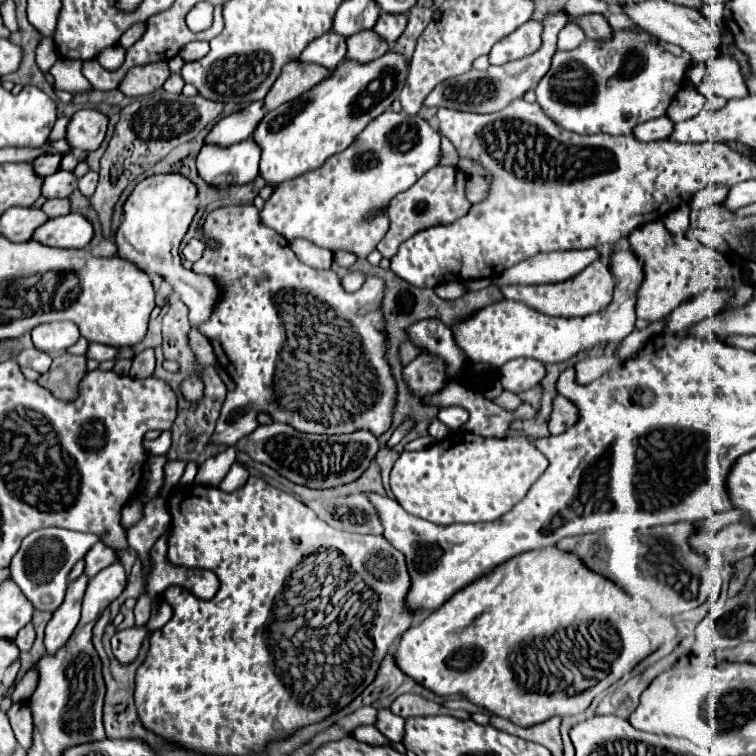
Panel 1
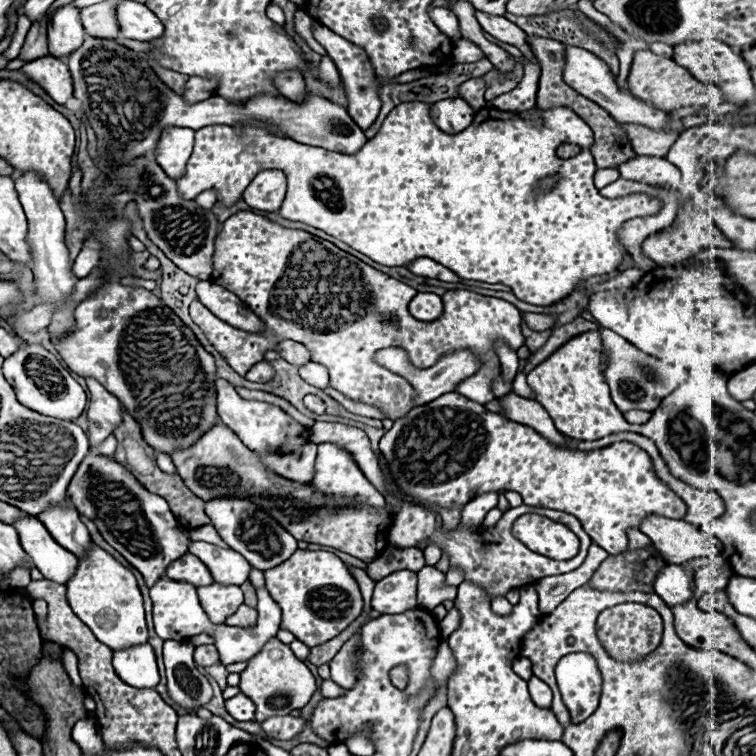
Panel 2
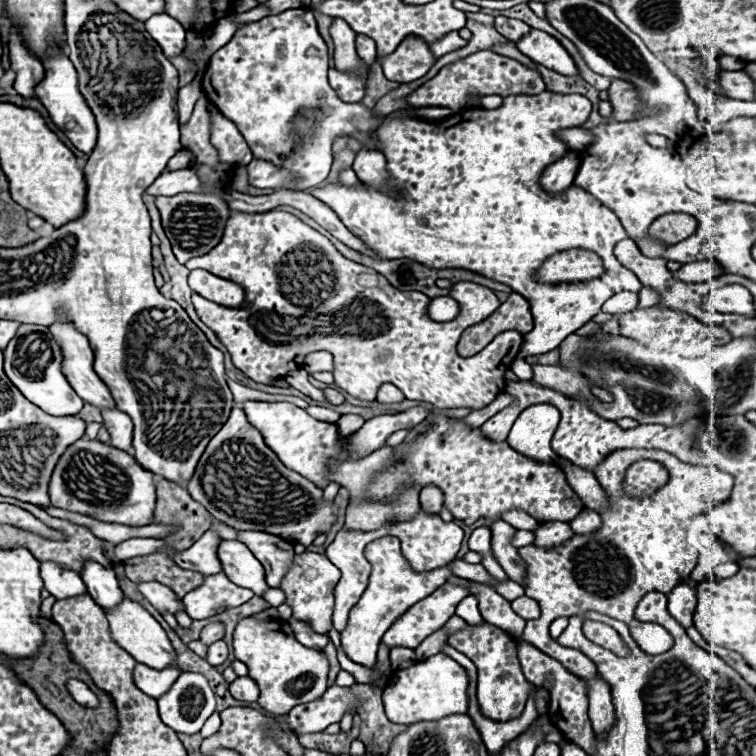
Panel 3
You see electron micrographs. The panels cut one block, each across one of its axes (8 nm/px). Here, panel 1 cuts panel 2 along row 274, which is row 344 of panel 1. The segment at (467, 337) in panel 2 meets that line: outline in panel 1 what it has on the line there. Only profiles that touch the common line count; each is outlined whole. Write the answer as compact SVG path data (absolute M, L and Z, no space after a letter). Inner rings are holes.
M254 204L216 208L208 214L204 230L198 230L198 240L206 242L204 232L208 238L216 240L220 248L216 242L208 240L210 248L206 246L204 256L192 270L214 276L224 284L226 294L208 324L202 324L200 332L208 336L218 364L224 366L228 376L236 382L236 388L228 392L224 400L212 440L234 446L240 438L256 430L260 412L270 414L274 422L290 424L298 432L330 436L368 430L374 436L382 436L392 426L396 406L396 380L386 360L388 334L382 314L386 282L372 276L358 292L346 292L332 270L314 270L302 264L288 242L260 222Z

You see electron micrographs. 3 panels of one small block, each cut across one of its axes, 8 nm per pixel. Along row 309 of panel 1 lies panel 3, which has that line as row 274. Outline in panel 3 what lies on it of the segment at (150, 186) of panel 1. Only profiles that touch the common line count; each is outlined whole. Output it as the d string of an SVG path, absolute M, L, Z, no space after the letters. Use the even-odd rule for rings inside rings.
M196 268L188 276L190 288L200 294L202 298L208 298L220 306L226 308L238 308L244 302L244 290L236 282L218 278L202 268Z

